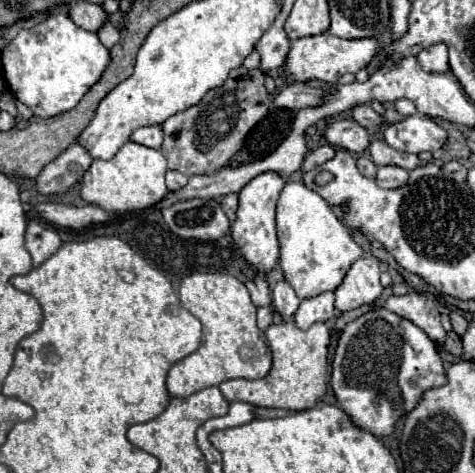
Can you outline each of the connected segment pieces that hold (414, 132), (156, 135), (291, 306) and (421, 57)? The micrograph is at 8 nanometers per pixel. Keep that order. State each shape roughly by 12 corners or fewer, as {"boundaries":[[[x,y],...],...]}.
{"boundaries":[[[411,115],[387,125],[383,139],[397,151],[441,149],[447,131]],[[159,125],[141,127],[131,141],[159,149],[163,129]],[[287,281],[273,289],[273,309],[291,319],[299,297]],[[431,45],[417,55],[423,71],[445,73],[447,47]]]}

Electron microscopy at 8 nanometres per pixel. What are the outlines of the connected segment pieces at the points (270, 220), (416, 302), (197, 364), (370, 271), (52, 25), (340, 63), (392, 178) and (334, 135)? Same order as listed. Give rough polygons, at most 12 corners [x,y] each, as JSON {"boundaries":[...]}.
{"boundaries":[[[261,173],[239,191],[231,239],[259,273],[279,261],[275,205],[285,181]],[[391,295],[383,307],[443,345],[445,329],[427,295]],[[193,273],[179,299],[201,347],[167,373],[171,397],[271,369],[247,287]],[[355,261],[335,291],[335,307],[351,311],[383,293],[379,261]],[[65,9],[3,47],[15,99],[47,119],[109,65]],[[329,33],[291,43],[293,81],[337,83],[369,67],[377,39]],[[385,165],[377,169],[377,185],[397,189],[409,171]],[[353,119],[333,121],[331,145],[363,153],[371,135]]]}

